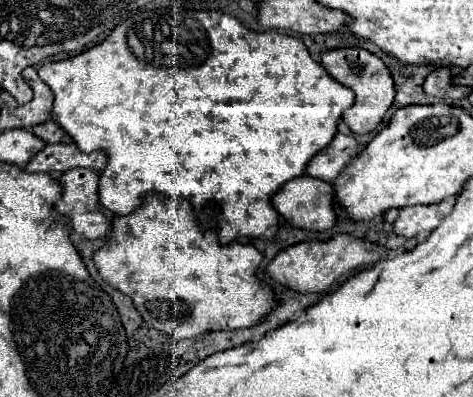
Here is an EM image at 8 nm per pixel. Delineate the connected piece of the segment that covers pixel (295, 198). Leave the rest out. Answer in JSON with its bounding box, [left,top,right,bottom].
[274,176,338,230]

